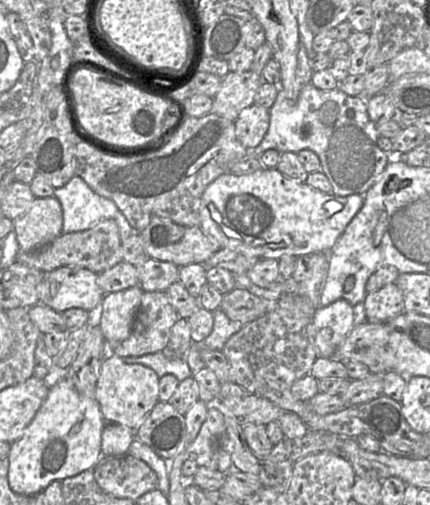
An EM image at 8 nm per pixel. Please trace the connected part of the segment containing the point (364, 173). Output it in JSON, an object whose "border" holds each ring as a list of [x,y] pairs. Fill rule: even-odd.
{"border":[[[306,84],[296,101],[289,100],[285,91],[279,88],[277,98],[268,111],[268,131],[257,147],[248,149],[248,156],[259,158],[270,149],[279,153],[311,150],[318,155],[321,172],[331,183],[331,194],[335,196],[365,195],[387,164],[396,157],[394,152],[386,153],[378,147],[380,135],[376,124],[368,116],[366,100],[348,96],[337,88],[324,91]]]}

